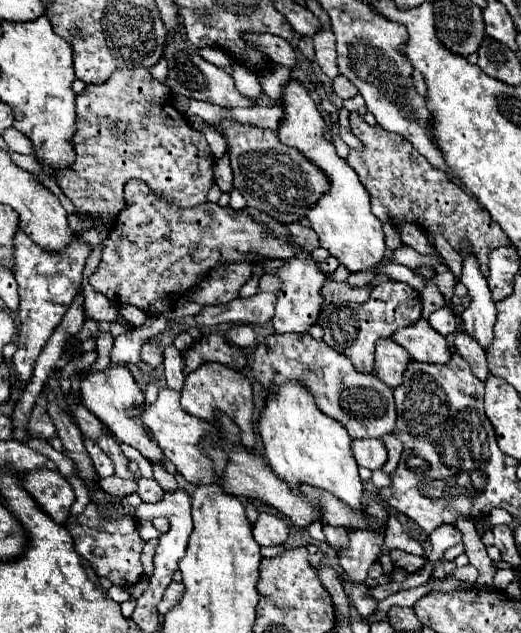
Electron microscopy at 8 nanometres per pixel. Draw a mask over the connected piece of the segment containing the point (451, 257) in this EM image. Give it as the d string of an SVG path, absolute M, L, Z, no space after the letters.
M427 232L428 240L438 250L438 252L445 258L446 263L455 275L457 282L460 281L462 270L462 258L461 256L448 244L447 240L441 234L434 234Z

